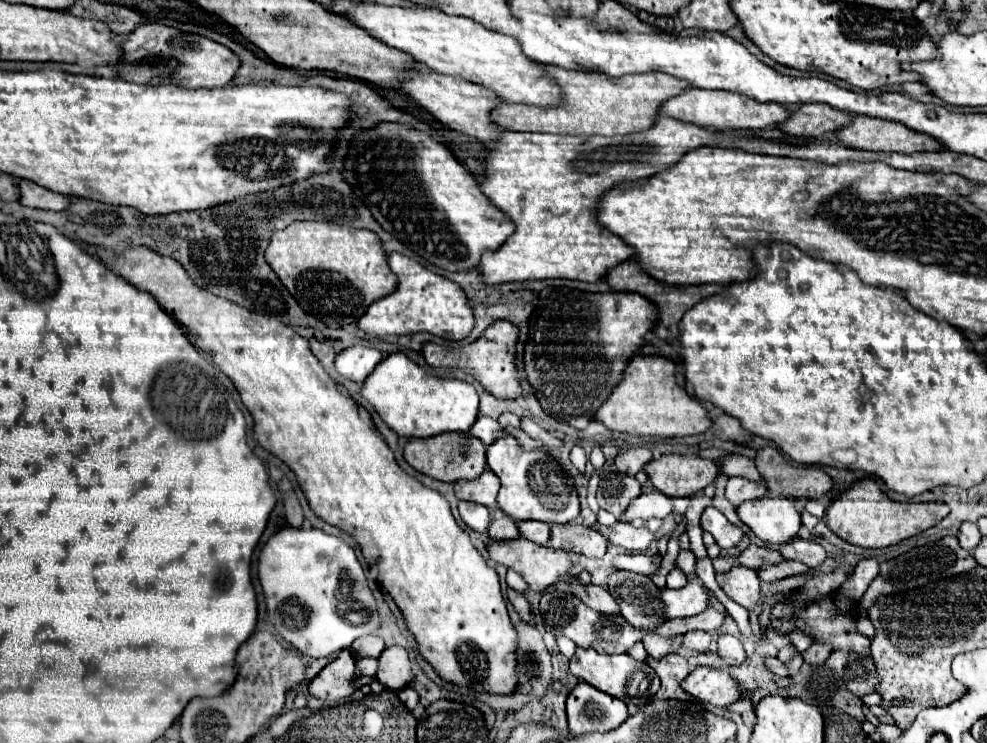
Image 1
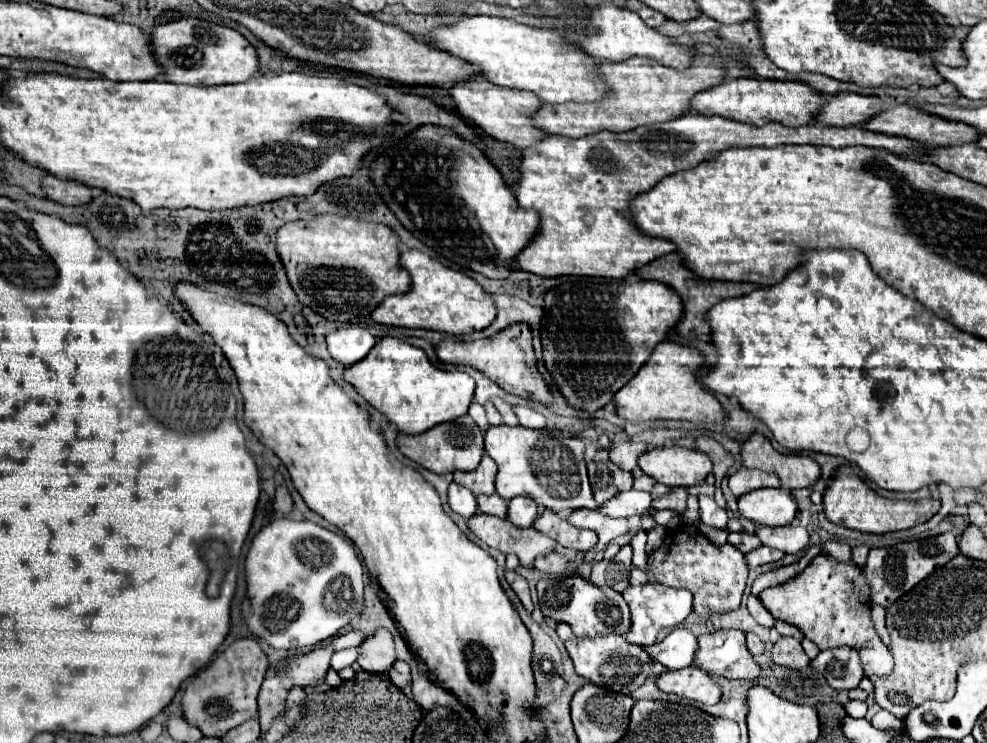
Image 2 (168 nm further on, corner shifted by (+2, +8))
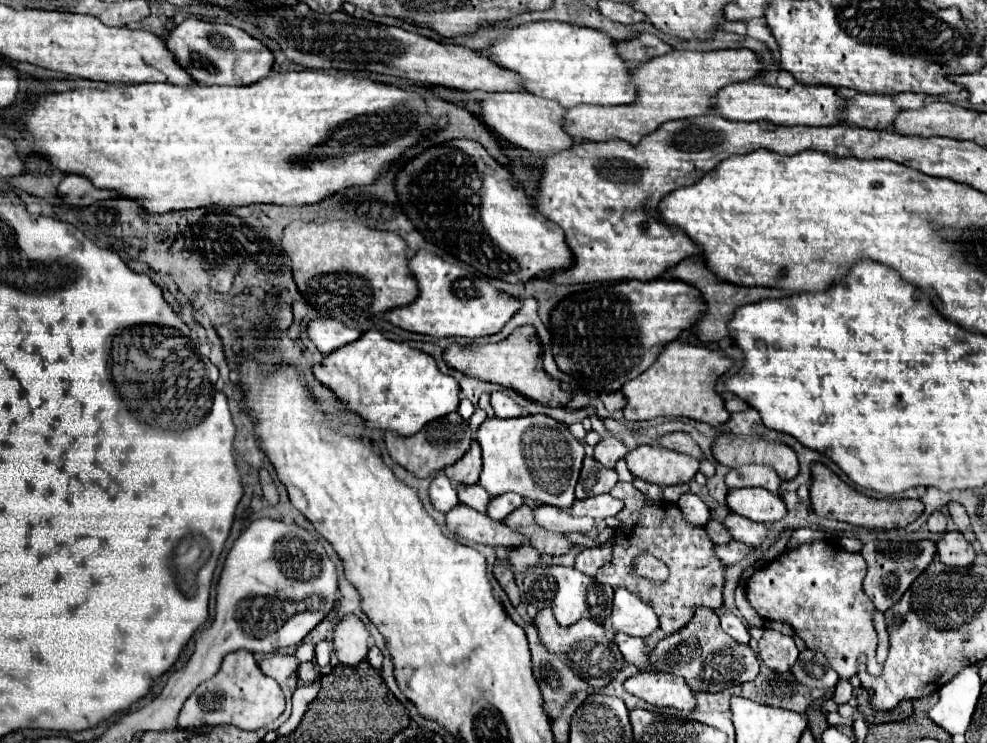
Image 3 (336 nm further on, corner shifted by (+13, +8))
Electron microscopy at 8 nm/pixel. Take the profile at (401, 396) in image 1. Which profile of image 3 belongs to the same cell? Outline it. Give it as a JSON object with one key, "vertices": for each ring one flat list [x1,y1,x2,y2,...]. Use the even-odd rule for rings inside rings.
{"vertices":[[368,330,358,342,326,354,312,372,318,382,334,392,346,410,374,428,392,430,402,436,412,436,424,424,454,412,460,402,458,382,442,374,430,354,410,348,406,342,392,342,378,330]]}

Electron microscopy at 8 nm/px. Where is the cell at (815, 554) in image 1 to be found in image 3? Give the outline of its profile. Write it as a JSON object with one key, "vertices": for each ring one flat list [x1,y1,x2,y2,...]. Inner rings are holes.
{"vertices":[[730,512,724,520,722,526,726,526,726,530,730,530,732,540,744,542,748,546,760,546,764,542,764,538,768,536,768,528,760,522,752,522,744,516,738,516,734,512]]}

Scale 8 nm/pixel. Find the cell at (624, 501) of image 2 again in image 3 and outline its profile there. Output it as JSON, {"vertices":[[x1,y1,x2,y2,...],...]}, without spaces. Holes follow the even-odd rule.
{"vertices":[[598,494,594,498,576,500,576,504,568,512,574,514,574,516,608,518,608,516,616,516,622,508,624,508,624,504,620,500,616,500,616,498,612,498,610,494]]}

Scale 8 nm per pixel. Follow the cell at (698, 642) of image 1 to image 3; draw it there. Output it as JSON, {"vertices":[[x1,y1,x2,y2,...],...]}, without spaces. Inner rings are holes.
{"vertices":[[616,634,614,642,618,644,622,656,626,662,638,666,638,668,646,668,650,670,650,658,648,658,648,646,644,646,642,638,634,638,634,636,626,636,626,634]]}

